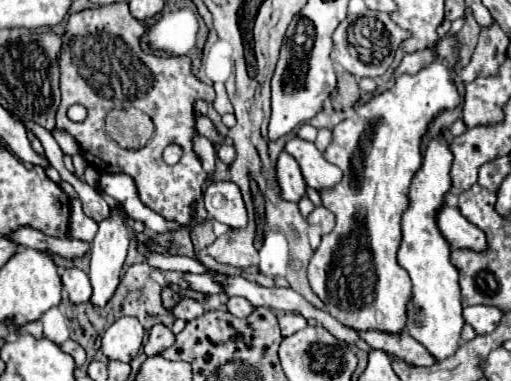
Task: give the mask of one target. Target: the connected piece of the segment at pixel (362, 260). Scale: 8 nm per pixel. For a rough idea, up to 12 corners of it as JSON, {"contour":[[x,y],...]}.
{"contour":[[459,40],[333,128],[337,224],[307,264],[327,312],[403,332],[397,262],[421,140],[459,104]]}

